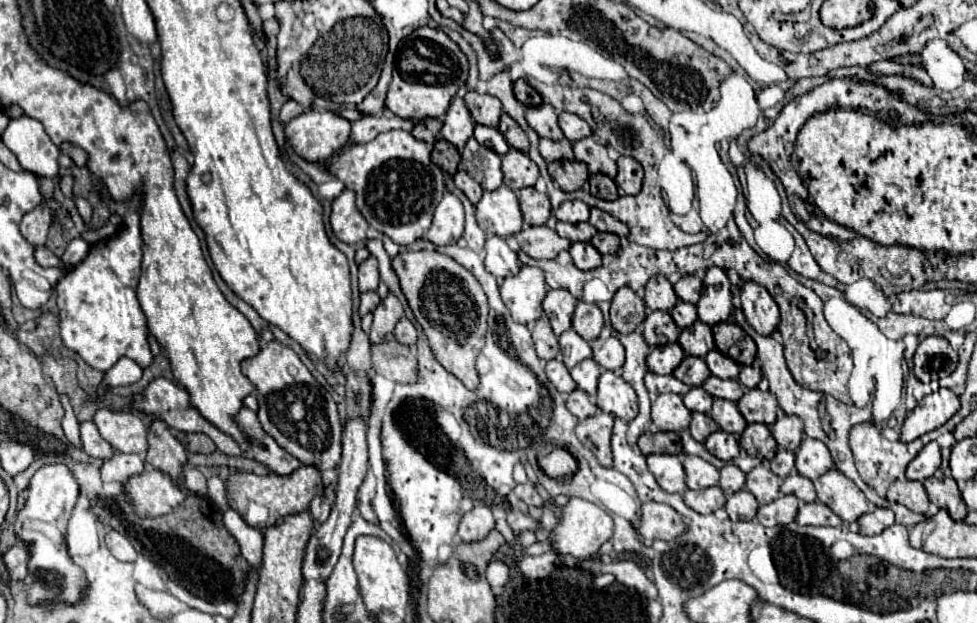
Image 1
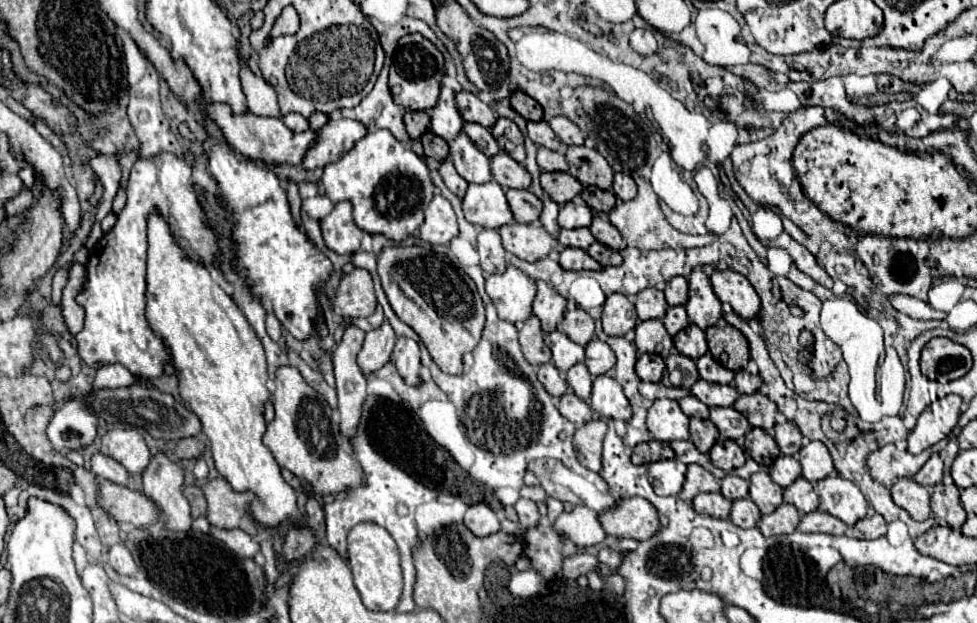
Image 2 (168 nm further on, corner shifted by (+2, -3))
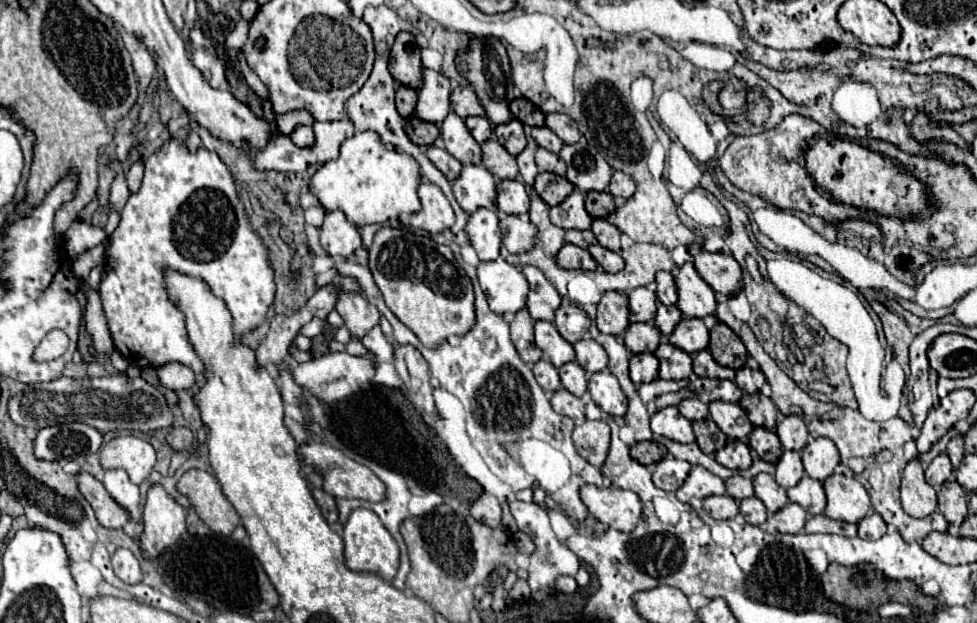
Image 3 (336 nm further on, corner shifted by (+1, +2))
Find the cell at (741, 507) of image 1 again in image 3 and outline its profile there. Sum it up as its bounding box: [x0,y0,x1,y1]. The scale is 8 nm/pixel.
[739,496,767,526]

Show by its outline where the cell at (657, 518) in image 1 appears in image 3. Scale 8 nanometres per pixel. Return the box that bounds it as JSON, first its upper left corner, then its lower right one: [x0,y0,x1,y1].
[581,486,643,532]

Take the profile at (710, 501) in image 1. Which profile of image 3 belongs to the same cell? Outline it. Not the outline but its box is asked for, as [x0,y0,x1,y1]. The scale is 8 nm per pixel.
[703,494,739,520]

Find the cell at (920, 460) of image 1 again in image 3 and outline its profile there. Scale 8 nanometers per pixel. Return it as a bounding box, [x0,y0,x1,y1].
[925,454,953,486]

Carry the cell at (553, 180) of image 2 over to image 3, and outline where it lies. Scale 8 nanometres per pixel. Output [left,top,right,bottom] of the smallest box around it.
[535,172,573,204]

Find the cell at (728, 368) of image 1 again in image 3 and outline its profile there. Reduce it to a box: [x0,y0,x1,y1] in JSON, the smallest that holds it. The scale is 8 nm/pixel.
[693,350,735,380]

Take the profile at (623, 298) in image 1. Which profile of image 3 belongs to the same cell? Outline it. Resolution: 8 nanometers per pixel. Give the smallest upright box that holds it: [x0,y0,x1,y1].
[597,292,629,334]

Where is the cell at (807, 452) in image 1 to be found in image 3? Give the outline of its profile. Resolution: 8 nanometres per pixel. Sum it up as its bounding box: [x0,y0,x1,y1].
[801,438,839,480]

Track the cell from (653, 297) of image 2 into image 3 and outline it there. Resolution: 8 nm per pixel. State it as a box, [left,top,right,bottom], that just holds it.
[629,288,657,322]

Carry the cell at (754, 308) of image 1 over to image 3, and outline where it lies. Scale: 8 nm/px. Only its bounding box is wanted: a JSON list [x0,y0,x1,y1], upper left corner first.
[695,252,743,296]

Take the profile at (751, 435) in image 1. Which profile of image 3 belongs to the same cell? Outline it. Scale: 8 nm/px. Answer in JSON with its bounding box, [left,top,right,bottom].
[749,428,783,464]

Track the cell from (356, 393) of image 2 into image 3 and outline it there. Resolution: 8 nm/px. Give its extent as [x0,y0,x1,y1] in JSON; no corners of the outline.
[335,292,379,340]

